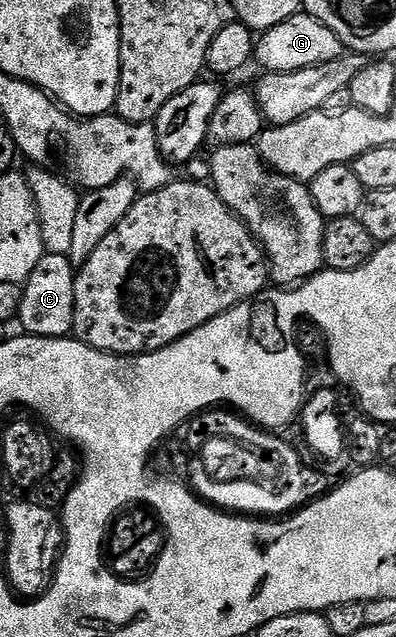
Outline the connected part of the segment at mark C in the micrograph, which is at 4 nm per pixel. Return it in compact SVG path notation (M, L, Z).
M44 252L29 279L22 284L23 298L17 321L23 324L24 334L32 337L65 337L74 330L76 272L76 266L72 265L68 254Z

